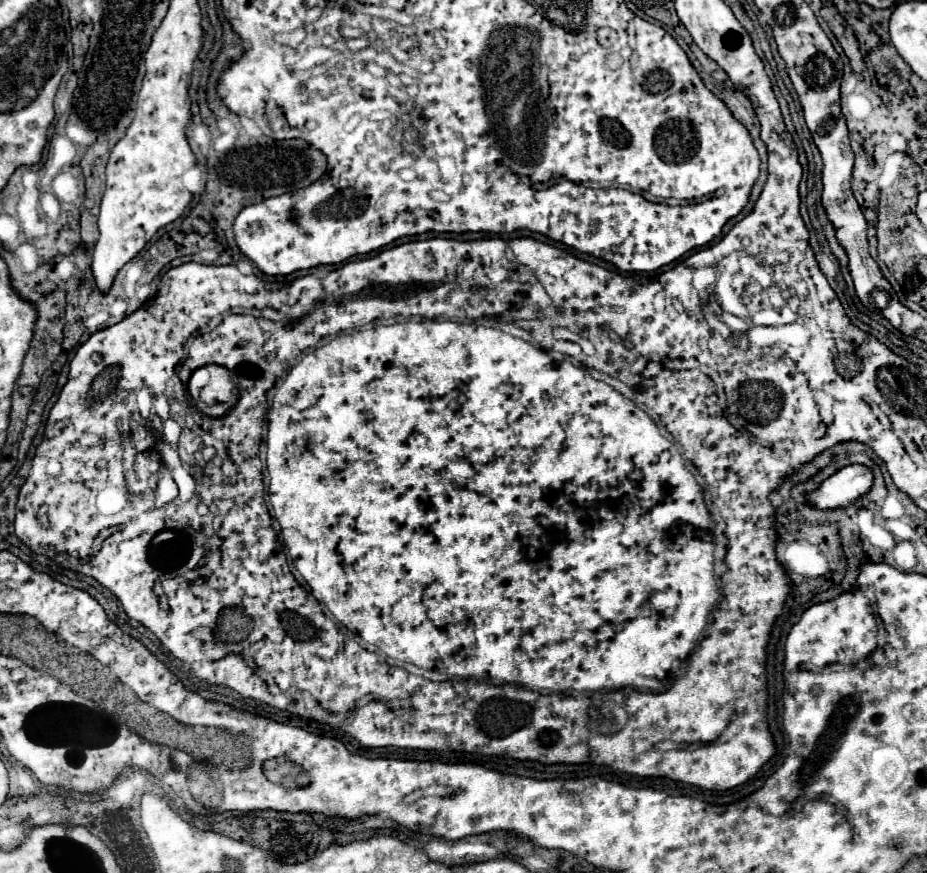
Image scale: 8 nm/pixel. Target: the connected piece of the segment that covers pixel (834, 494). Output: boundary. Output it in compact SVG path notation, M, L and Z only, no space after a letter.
M848 464L826 478L814 492L806 494L806 502L818 510L846 508L870 492L874 484L872 468L864 464Z

